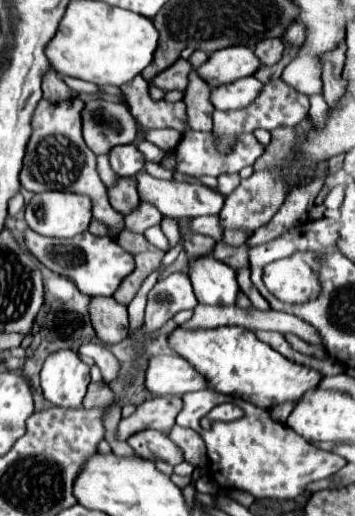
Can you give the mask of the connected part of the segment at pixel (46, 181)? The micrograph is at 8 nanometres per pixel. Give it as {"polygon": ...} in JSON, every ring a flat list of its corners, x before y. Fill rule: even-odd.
{"polygon":[[73,98,59,104,51,104,41,100,37,104,37,112,33,114,33,132,29,144,25,148,25,160,21,168,21,186,29,192,45,192,45,190,61,190,87,194,93,200,93,218,105,222,109,228,123,230,123,216,113,210,107,198,107,188,97,174,95,154,89,152,85,140,81,138,81,108,83,100]]}

